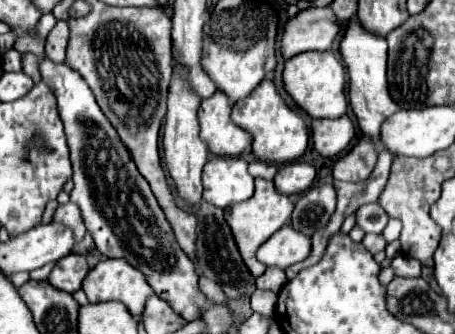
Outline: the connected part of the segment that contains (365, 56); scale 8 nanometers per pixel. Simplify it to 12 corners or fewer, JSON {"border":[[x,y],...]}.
{"border":[[353,17],[339,45],[349,103],[367,139],[399,111],[387,41]]}

